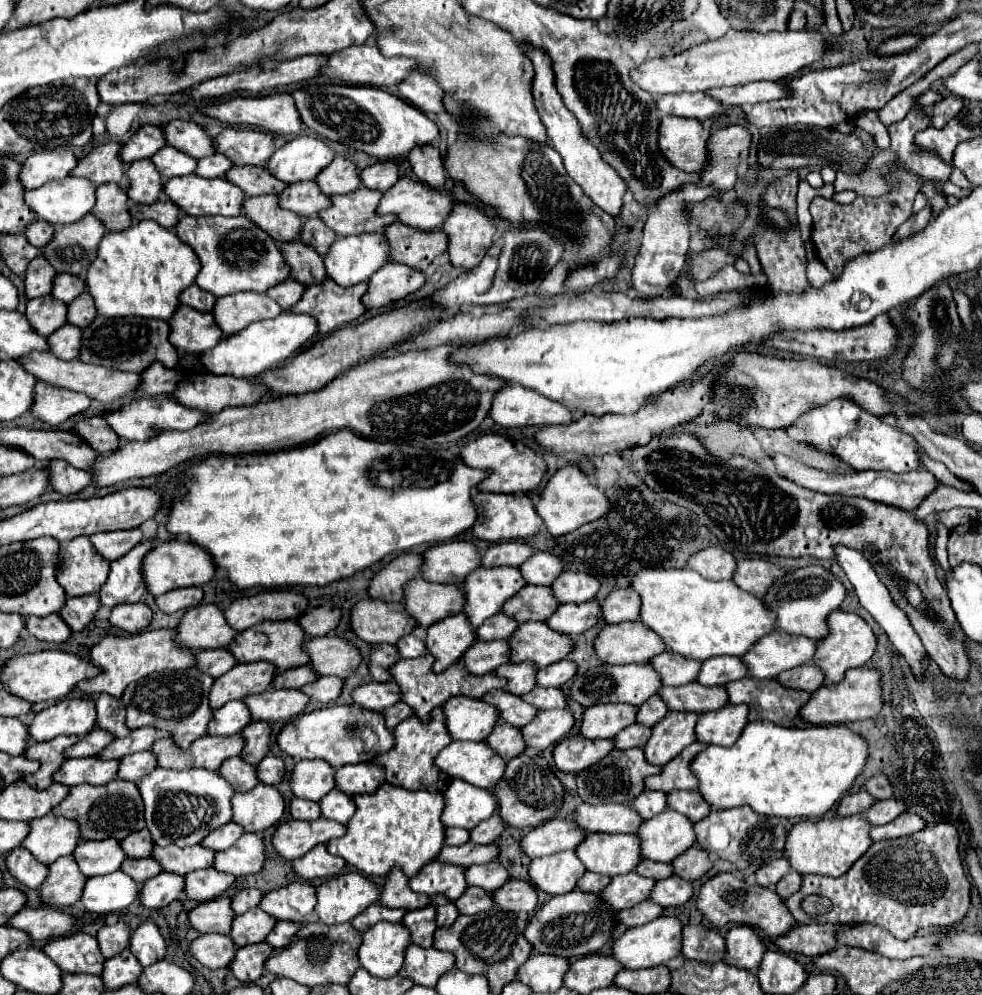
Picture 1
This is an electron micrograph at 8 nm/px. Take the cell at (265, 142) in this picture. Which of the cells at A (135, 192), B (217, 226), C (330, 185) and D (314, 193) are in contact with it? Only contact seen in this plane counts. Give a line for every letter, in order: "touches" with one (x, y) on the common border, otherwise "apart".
A: apart
B: apart
C: apart
D: apart

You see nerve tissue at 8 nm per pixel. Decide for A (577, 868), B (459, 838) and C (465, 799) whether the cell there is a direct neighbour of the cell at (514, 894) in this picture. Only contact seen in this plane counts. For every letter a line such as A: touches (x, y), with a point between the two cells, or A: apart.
A: touches (533, 884)
B: apart
C: apart

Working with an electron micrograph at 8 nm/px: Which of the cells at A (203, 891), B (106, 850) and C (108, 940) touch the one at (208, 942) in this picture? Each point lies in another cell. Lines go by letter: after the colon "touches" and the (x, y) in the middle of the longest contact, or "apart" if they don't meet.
A: apart
B: apart
C: apart

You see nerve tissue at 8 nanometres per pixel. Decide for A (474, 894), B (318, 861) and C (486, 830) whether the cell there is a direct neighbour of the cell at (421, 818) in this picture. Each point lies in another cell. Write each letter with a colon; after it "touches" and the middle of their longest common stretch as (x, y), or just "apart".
A: apart
B: touches (336, 854)
C: apart

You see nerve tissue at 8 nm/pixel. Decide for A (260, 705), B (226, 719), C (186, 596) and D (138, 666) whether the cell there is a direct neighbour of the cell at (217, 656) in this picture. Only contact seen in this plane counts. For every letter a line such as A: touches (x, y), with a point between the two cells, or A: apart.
A: apart
B: apart
C: apart
D: touches (196, 659)

